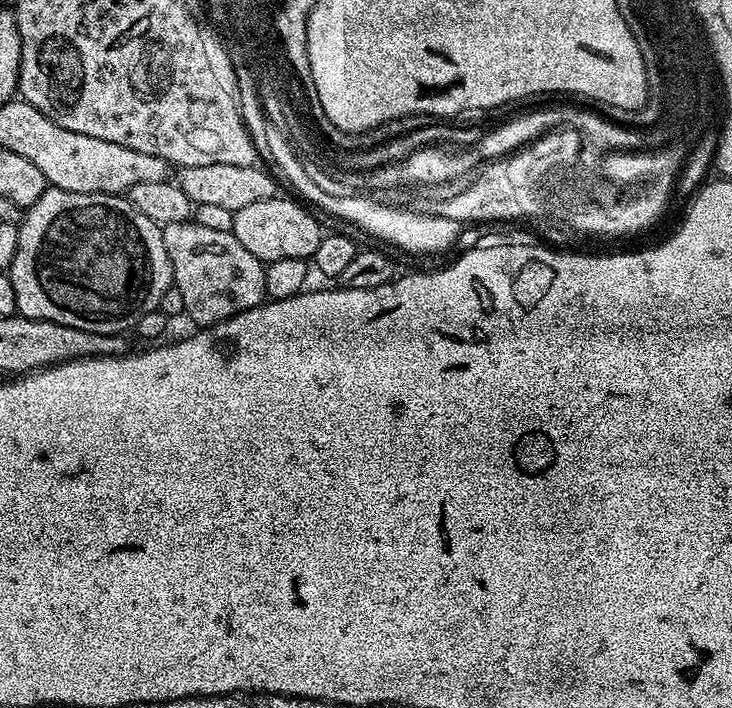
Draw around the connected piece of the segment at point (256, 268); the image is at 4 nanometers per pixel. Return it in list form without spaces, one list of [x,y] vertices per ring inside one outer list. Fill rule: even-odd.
[[[198,222],[165,224],[162,231],[166,254],[172,263],[174,287],[182,294],[187,318],[192,319],[196,326],[219,324],[221,320],[228,320],[234,314],[242,314],[265,303],[265,265],[254,258],[250,250],[243,248],[231,232],[206,230],[206,226]],[[210,244],[236,246],[232,248],[232,252],[228,252],[228,256],[224,256],[224,248],[220,248],[220,256],[216,256],[216,252],[208,248]]]

